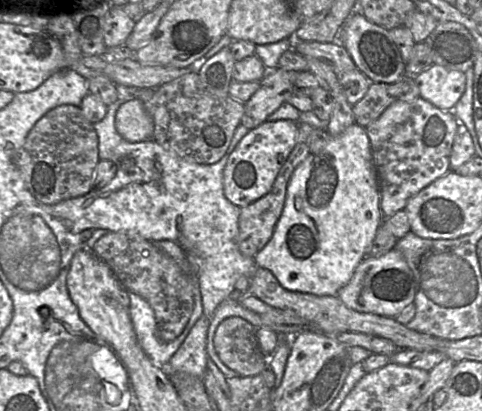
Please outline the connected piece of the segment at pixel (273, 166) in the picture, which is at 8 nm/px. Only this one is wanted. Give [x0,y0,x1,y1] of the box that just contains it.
[223,120,298,207]

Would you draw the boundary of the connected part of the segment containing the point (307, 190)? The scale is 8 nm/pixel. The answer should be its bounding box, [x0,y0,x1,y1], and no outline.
[253,123,383,296]

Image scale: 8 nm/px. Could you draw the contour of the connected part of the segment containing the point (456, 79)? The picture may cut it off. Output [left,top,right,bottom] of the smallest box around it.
[413,64,465,111]

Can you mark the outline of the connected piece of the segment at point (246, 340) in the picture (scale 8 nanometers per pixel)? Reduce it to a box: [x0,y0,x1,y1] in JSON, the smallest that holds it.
[214,316,268,376]

